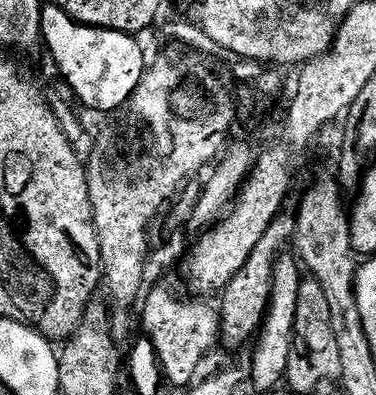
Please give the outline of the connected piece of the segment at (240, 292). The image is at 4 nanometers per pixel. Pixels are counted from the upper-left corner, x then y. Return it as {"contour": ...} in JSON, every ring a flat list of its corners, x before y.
{"contour":[[286,212,280,213,266,228,261,236,261,241,257,242,257,246,249,256,249,260,245,262,245,266,241,268,233,276,229,286,223,288,219,299,217,309,220,320,220,341,229,348,237,348,243,345,251,335,256,335,262,322,266,317,267,307,270,304,272,292,272,274,275,259,282,253,282,248,295,235,295,219]]}

